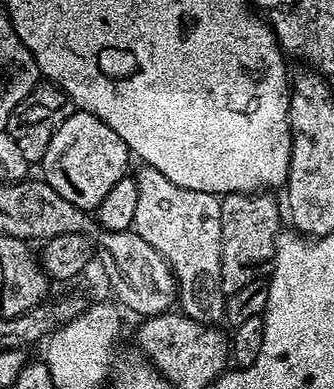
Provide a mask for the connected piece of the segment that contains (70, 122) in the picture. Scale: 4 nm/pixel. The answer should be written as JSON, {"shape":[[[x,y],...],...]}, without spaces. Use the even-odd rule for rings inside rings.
{"shape":[[[76,110],[54,130],[54,138],[50,138],[50,146],[46,146],[42,179],[74,206],[95,210],[129,171],[128,160],[130,153],[126,142],[122,142],[106,122],[94,118],[94,114]]]}

